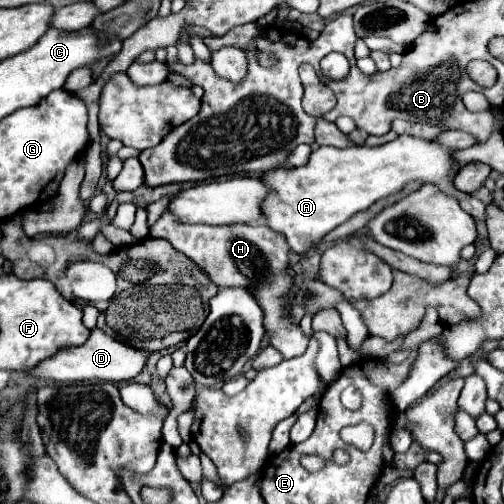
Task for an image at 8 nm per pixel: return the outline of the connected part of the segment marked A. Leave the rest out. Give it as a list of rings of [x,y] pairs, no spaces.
[[[398,136],[390,144],[376,148],[320,146],[310,154],[308,164],[298,168],[276,168],[262,174],[270,194],[262,200],[262,214],[274,232],[286,236],[292,252],[306,256],[330,230],[344,224],[350,216],[370,208],[376,200],[402,190],[410,180],[424,180],[456,196],[450,176],[458,170],[450,158],[452,150],[432,140]]]

